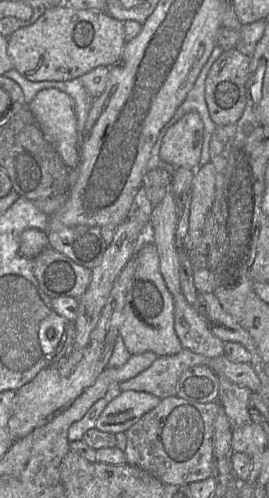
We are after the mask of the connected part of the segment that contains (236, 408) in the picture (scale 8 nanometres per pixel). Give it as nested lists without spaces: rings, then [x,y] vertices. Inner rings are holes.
[[[219,376],[219,396],[217,402],[226,412],[231,428],[244,426],[252,419],[248,411],[248,403],[252,391]]]

